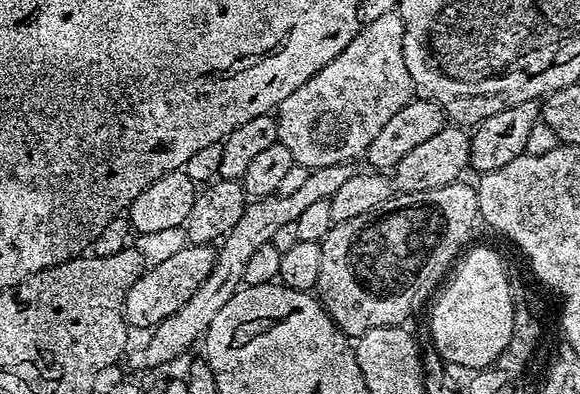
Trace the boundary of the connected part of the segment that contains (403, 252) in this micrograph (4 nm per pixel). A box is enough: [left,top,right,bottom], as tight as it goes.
[316,181,478,337]

